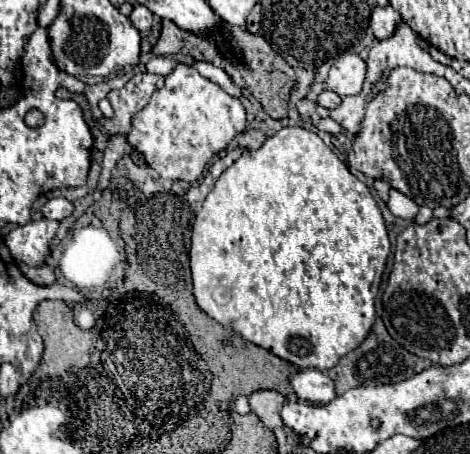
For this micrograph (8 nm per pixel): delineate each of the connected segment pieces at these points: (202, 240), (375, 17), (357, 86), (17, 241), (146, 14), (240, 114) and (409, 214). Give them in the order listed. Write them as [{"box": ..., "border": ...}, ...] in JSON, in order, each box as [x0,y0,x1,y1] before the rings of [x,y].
[{"box":[189,127,391,369],"border":[[[283,127],[275,135],[267,137],[265,143],[257,151],[245,151],[231,167],[227,167],[217,179],[211,193],[205,197],[201,211],[195,215],[193,223],[193,243],[189,249],[191,257],[191,275],[193,275],[193,293],[197,305],[215,321],[225,327],[231,327],[245,341],[251,341],[263,349],[269,349],[281,359],[305,369],[331,369],[339,363],[339,357],[347,355],[355,347],[363,343],[375,323],[375,297],[381,285],[381,275],[385,269],[385,261],[389,257],[391,243],[387,237],[387,229],[383,225],[383,215],[373,199],[371,191],[363,181],[359,181],[347,165],[321,141],[321,137],[303,127]]]},{"box":[371,7,403,39],"border":[[[375,7],[373,15],[371,15],[371,27],[377,39],[387,39],[395,33],[395,29],[403,23],[401,15],[391,7]]]},{"box":[325,53,367,97],"border":[[[343,53],[337,57],[335,65],[331,67],[325,87],[341,97],[359,95],[363,89],[365,73],[367,73],[367,65],[359,55]]]},{"box":[7,219,59,267],"border":[[[39,219],[31,221],[27,225],[21,225],[13,229],[7,235],[7,247],[11,249],[11,255],[17,261],[23,261],[31,267],[37,267],[45,263],[49,257],[49,245],[57,233],[59,221],[49,221],[49,219]]]},{"box":[129,5,153,31],"border":[[[135,5],[133,13],[129,15],[131,23],[135,29],[139,31],[149,31],[151,29],[151,21],[153,21],[153,13],[145,7],[145,5]]]},{"box":[129,65,247,183],"border":[[[177,65],[175,71],[167,75],[165,87],[155,91],[151,95],[151,101],[133,117],[133,129],[129,133],[129,143],[139,153],[143,153],[147,165],[153,167],[163,179],[173,179],[173,181],[179,179],[179,181],[195,183],[197,179],[203,177],[207,163],[217,153],[221,153],[237,133],[243,133],[245,127],[247,127],[245,107],[237,97],[231,97],[217,83],[201,77],[193,67]]]},{"box":[387,189,419,219],"border":[[[391,189],[389,191],[389,201],[387,201],[387,207],[393,215],[397,217],[403,217],[403,219],[413,219],[419,211],[417,203],[413,199],[409,199],[407,195],[399,193],[397,189]]]}]

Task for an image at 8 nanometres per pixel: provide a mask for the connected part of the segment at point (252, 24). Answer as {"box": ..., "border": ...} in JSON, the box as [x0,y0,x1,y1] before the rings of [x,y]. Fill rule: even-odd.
{"box":[247,3,261,33],"border":[[[257,3],[257,5],[251,9],[249,17],[247,17],[247,31],[249,31],[249,33],[257,33],[257,31],[259,31],[259,21],[261,21],[261,5]]]}

